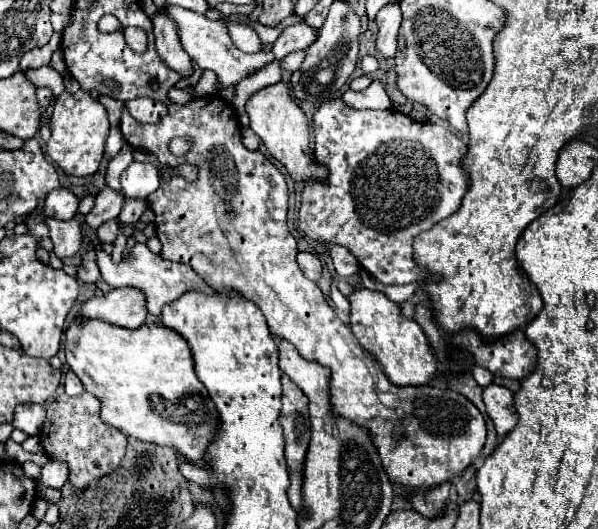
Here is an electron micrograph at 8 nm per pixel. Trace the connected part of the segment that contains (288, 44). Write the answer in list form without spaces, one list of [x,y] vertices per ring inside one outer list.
[[[307,24],[287,26],[275,42],[275,60],[283,60],[287,54],[305,50],[315,40],[315,30]]]

